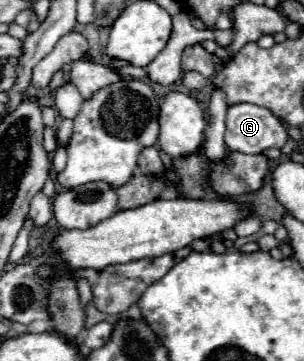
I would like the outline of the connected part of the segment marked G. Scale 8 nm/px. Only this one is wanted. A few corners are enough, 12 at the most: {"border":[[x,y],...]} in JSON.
{"border":[[228,106],[224,142],[260,154],[282,148],[284,126],[268,108]]}

